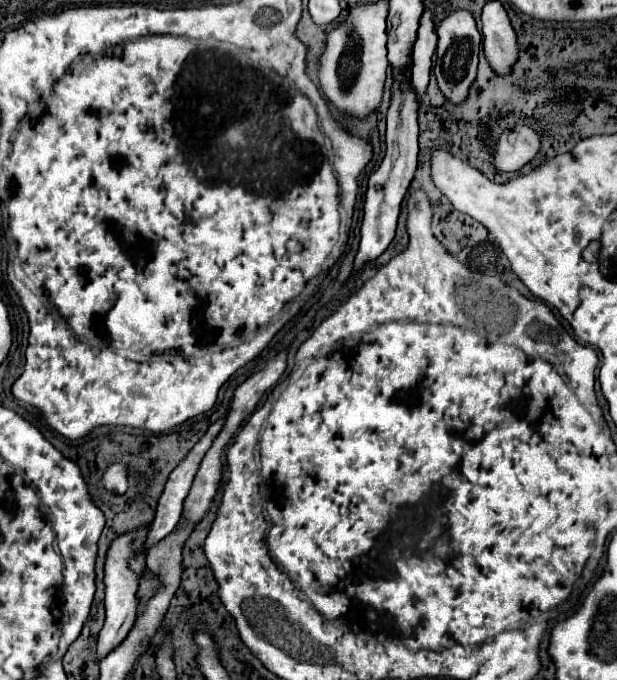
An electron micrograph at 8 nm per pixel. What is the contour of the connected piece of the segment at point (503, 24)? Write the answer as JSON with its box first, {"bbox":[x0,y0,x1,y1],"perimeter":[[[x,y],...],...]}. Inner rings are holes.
{"bbox":[481,1,519,73],"perimeter":[[[487,1],[481,13],[483,23],[483,49],[495,73],[509,73],[511,65],[517,59],[519,47],[515,39],[515,31],[509,23],[507,11],[499,1]]]}

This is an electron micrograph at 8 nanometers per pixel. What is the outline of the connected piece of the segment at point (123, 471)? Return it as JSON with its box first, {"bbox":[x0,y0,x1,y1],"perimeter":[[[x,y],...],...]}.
{"bbox":[103,463,127,495],"perimeter":[[[121,463],[109,465],[103,475],[103,485],[115,495],[123,495],[127,491],[127,467]]]}

